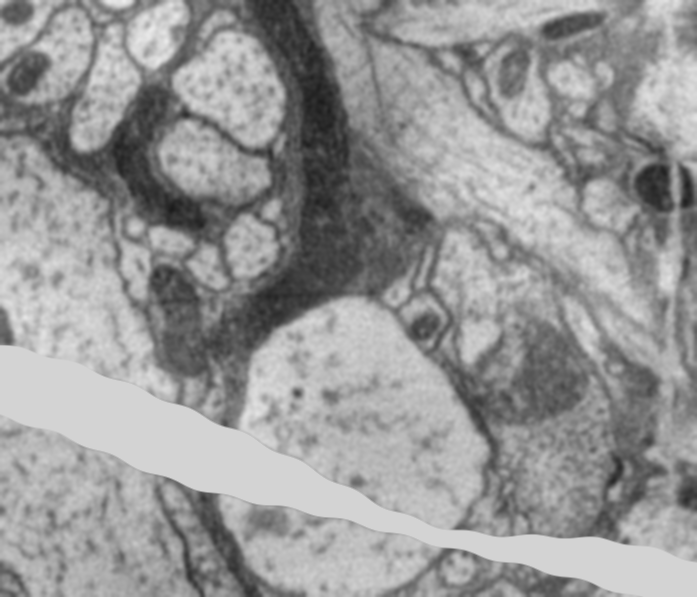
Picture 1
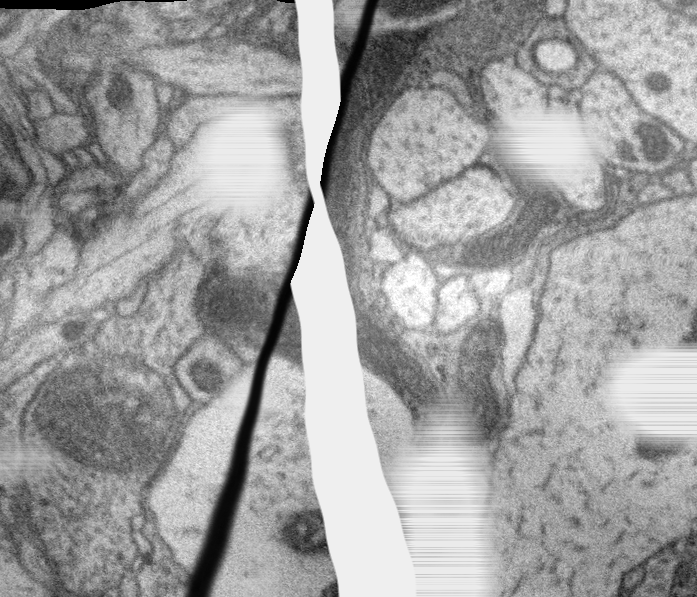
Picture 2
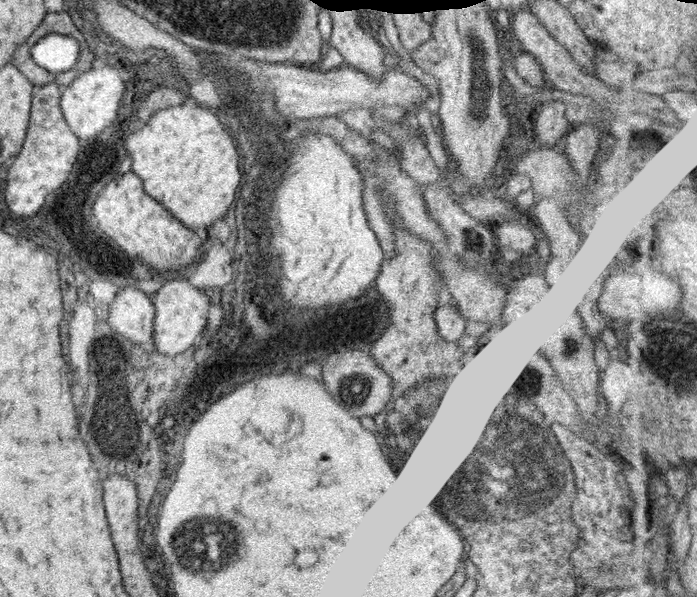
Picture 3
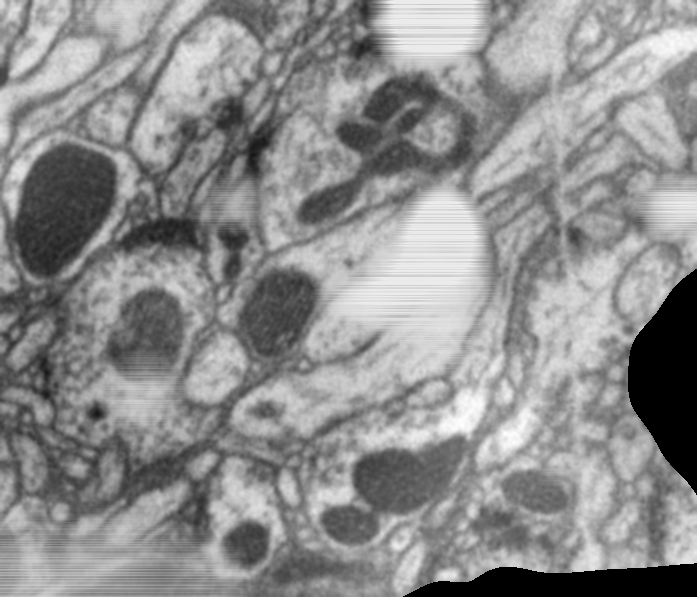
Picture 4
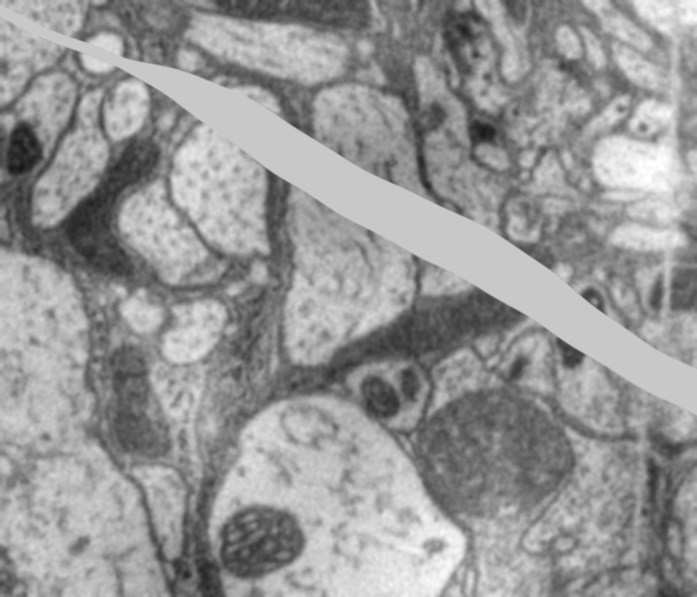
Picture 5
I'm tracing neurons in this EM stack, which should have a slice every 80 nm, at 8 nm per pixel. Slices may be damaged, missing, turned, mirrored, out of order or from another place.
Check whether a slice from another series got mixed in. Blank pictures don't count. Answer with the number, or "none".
4

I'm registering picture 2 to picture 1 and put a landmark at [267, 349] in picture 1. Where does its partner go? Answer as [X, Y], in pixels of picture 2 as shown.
[395, 405]

